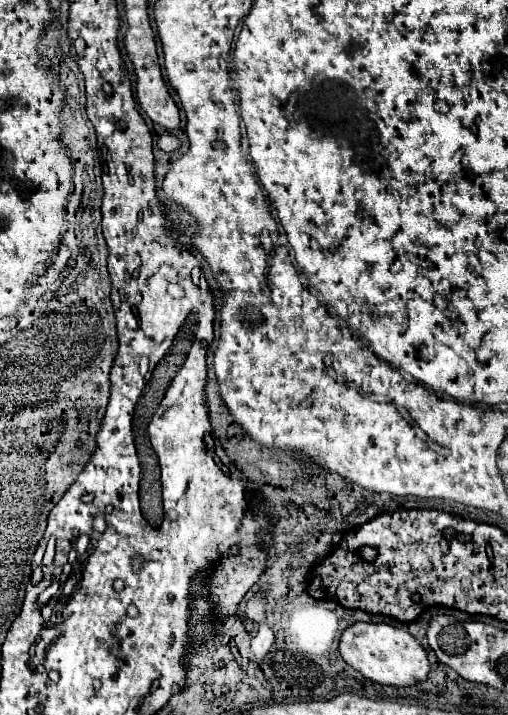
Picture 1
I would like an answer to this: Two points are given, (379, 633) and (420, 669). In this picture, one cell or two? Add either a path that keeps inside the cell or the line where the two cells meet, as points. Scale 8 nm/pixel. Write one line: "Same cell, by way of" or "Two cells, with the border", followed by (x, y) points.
Same cell, by way of (407, 666)

